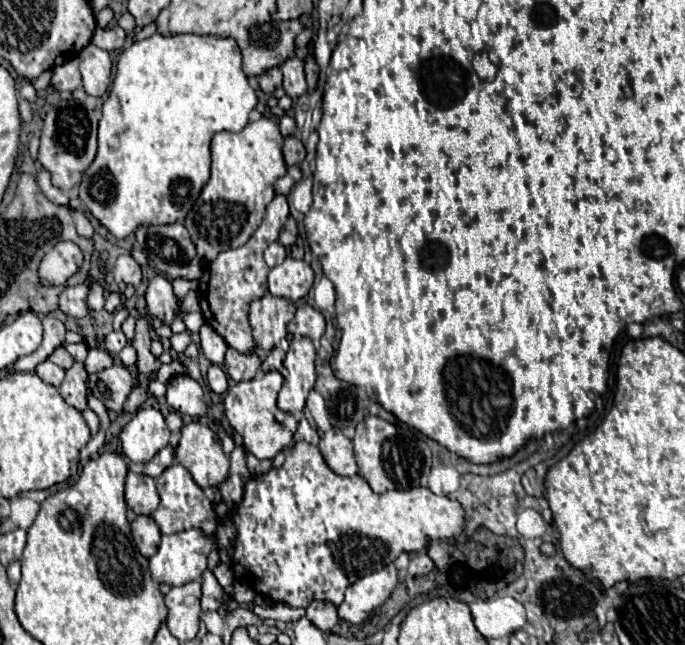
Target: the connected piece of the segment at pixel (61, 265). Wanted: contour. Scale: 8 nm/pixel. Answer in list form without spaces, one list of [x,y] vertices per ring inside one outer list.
[[[58,242],[38,266],[42,284],[66,284],[82,266],[82,258],[82,250],[74,242]]]

